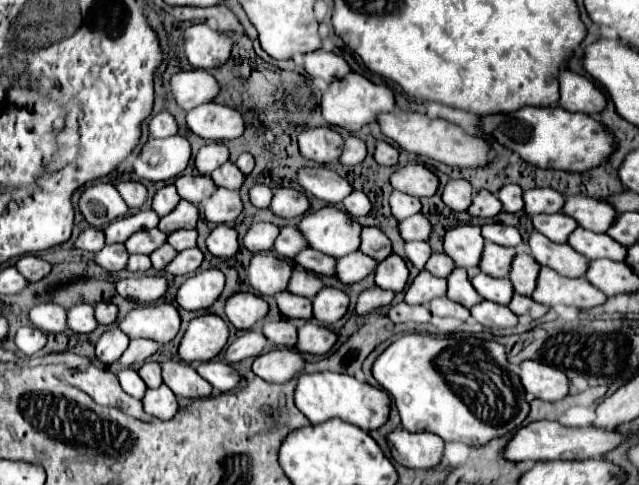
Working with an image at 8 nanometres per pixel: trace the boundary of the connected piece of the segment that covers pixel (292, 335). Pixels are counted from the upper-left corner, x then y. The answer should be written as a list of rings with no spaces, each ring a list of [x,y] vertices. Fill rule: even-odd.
[[[272,321],[272,323],[264,323],[262,327],[262,333],[272,345],[288,347],[288,349],[296,347],[296,331],[298,331],[296,325],[292,325],[290,321]]]

